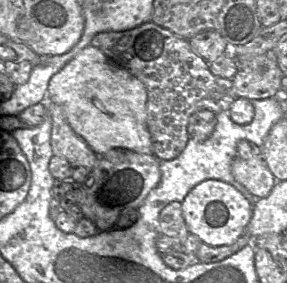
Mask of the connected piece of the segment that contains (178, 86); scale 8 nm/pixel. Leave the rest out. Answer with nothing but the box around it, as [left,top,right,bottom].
[90,21,236,160]

